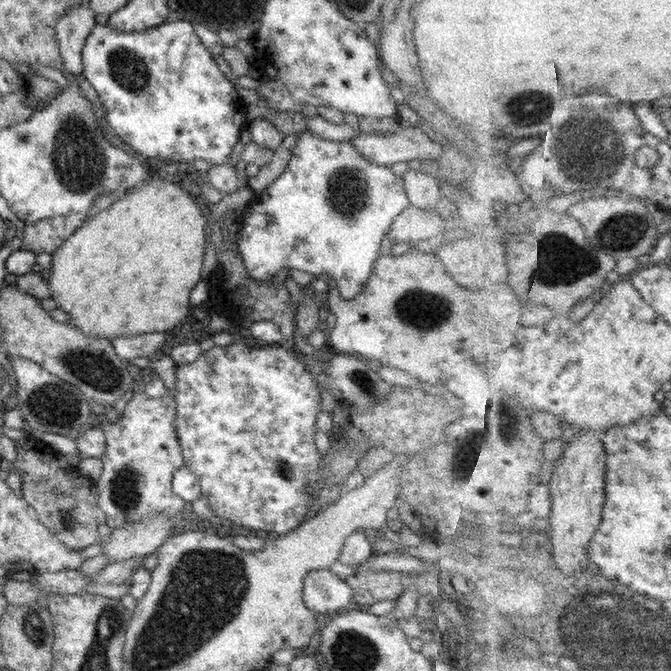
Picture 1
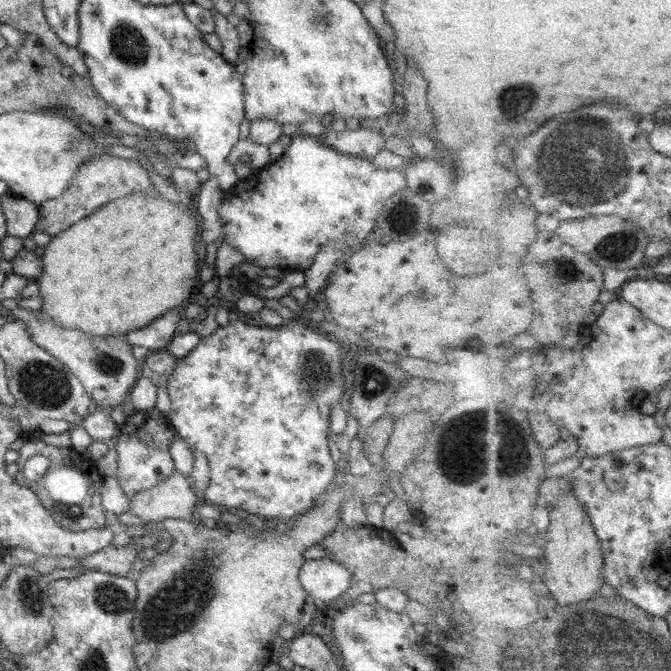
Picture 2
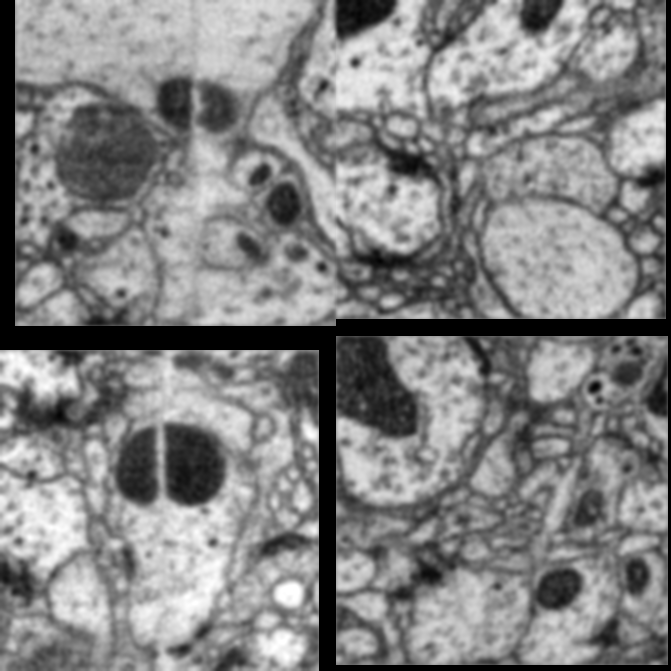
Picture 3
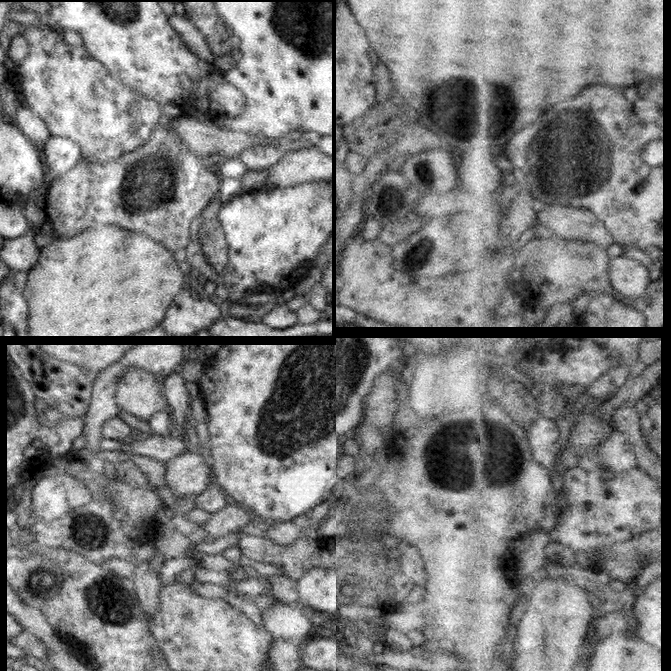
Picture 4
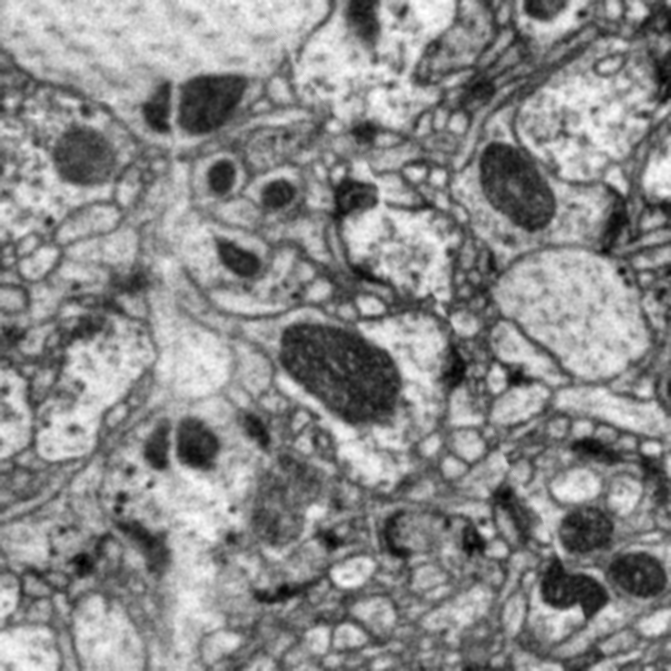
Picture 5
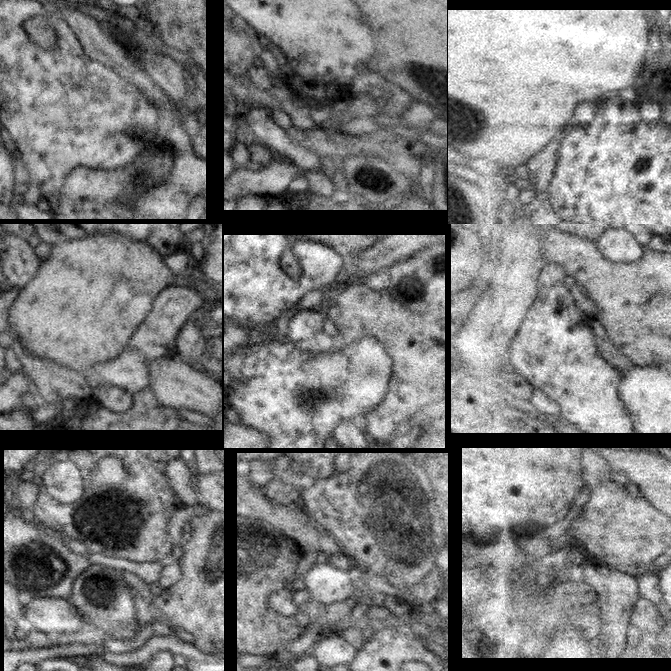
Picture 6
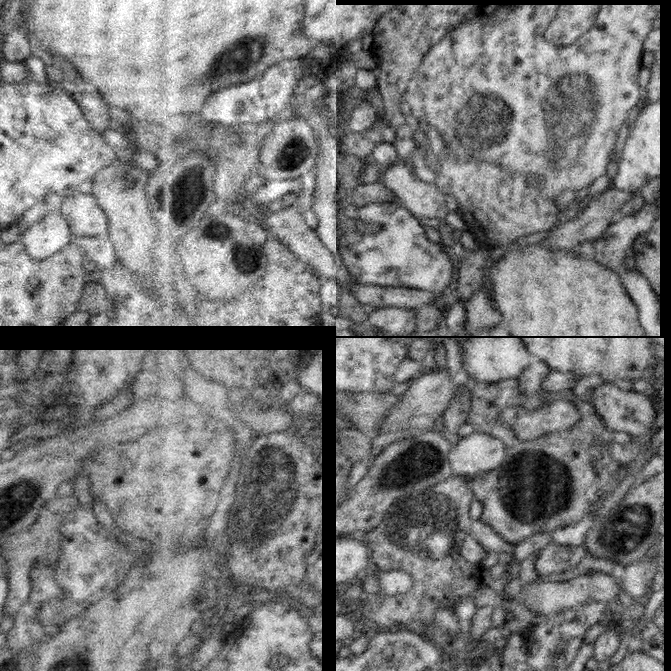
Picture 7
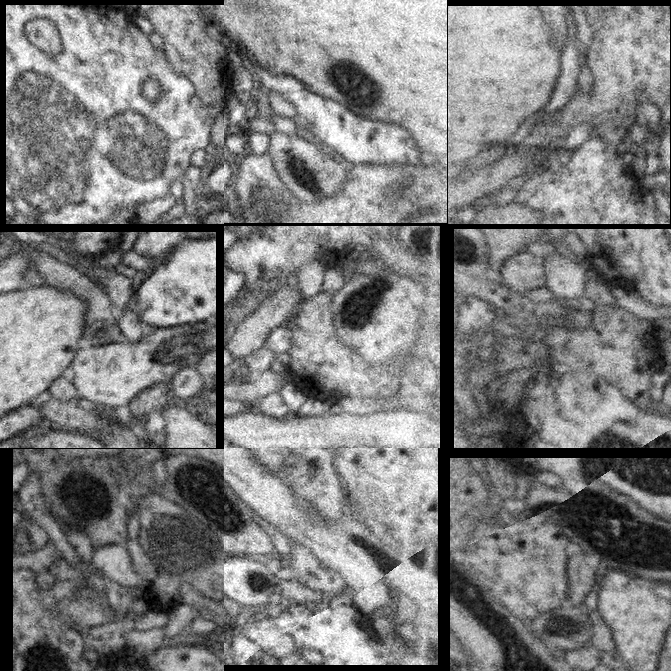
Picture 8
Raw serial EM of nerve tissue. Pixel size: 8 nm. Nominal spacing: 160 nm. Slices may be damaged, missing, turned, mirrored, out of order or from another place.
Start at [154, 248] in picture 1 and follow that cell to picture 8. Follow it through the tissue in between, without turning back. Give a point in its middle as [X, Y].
[10, 348]

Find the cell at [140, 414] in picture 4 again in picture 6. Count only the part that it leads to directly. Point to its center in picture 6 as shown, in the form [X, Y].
[179, 386]

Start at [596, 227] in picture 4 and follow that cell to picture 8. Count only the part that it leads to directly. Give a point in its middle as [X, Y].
[524, 272]

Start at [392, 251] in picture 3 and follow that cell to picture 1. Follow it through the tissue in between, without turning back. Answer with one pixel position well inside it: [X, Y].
[329, 212]

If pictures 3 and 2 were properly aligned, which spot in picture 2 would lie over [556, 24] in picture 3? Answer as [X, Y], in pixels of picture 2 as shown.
[109, 41]

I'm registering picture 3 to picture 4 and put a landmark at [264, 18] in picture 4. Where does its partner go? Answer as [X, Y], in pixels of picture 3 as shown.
[397, 0]

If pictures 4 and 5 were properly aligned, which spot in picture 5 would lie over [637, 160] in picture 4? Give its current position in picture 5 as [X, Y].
[20, 160]

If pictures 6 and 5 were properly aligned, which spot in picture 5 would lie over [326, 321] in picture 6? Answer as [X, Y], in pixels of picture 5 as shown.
[336, 301]

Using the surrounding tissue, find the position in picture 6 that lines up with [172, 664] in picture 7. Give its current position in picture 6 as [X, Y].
[501, 652]

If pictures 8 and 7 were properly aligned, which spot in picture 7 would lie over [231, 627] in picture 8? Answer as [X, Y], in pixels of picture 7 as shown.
[343, 608]

